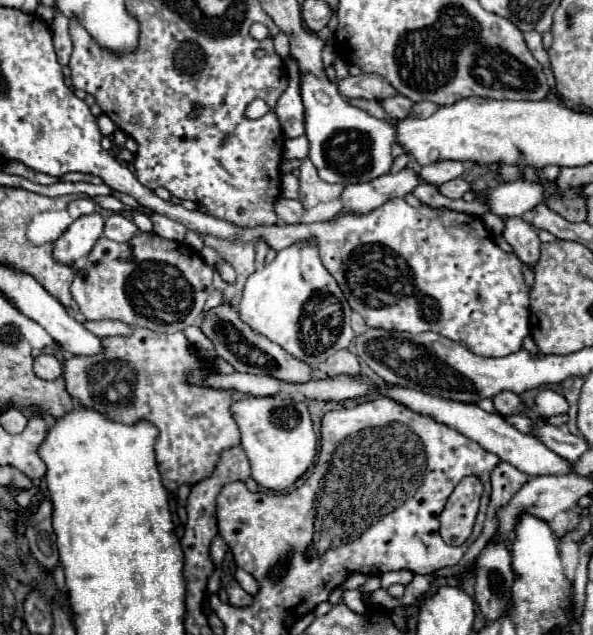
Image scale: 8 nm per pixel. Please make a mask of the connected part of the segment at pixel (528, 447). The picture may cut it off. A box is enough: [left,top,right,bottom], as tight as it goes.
[387,388,573,476]

